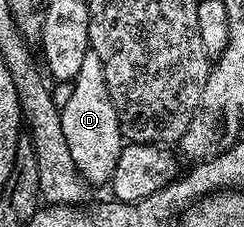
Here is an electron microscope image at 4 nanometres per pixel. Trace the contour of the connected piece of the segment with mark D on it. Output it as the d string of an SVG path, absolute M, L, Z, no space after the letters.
M89 50L86 58L82 58L82 70L78 70L72 84L71 97L67 99L66 106L60 109L62 134L66 134L66 146L70 146L70 158L74 158L76 171L89 185L107 185L118 162L122 137L118 114L114 110L114 102L110 102L98 54Z

